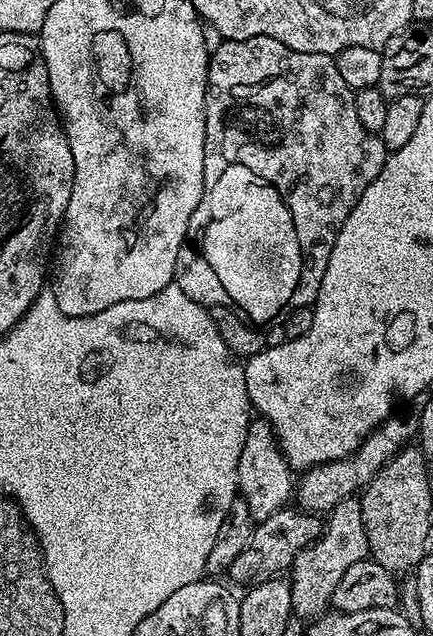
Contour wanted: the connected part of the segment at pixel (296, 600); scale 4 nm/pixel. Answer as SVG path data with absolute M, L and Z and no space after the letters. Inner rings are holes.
M358 500L338 501L325 517L323 532L311 545L299 550L289 570L291 582L291 612L296 618L316 619L328 612L331 596L341 583L341 575L353 567L353 563L368 560L367 536L365 523L361 519L361 506Z

